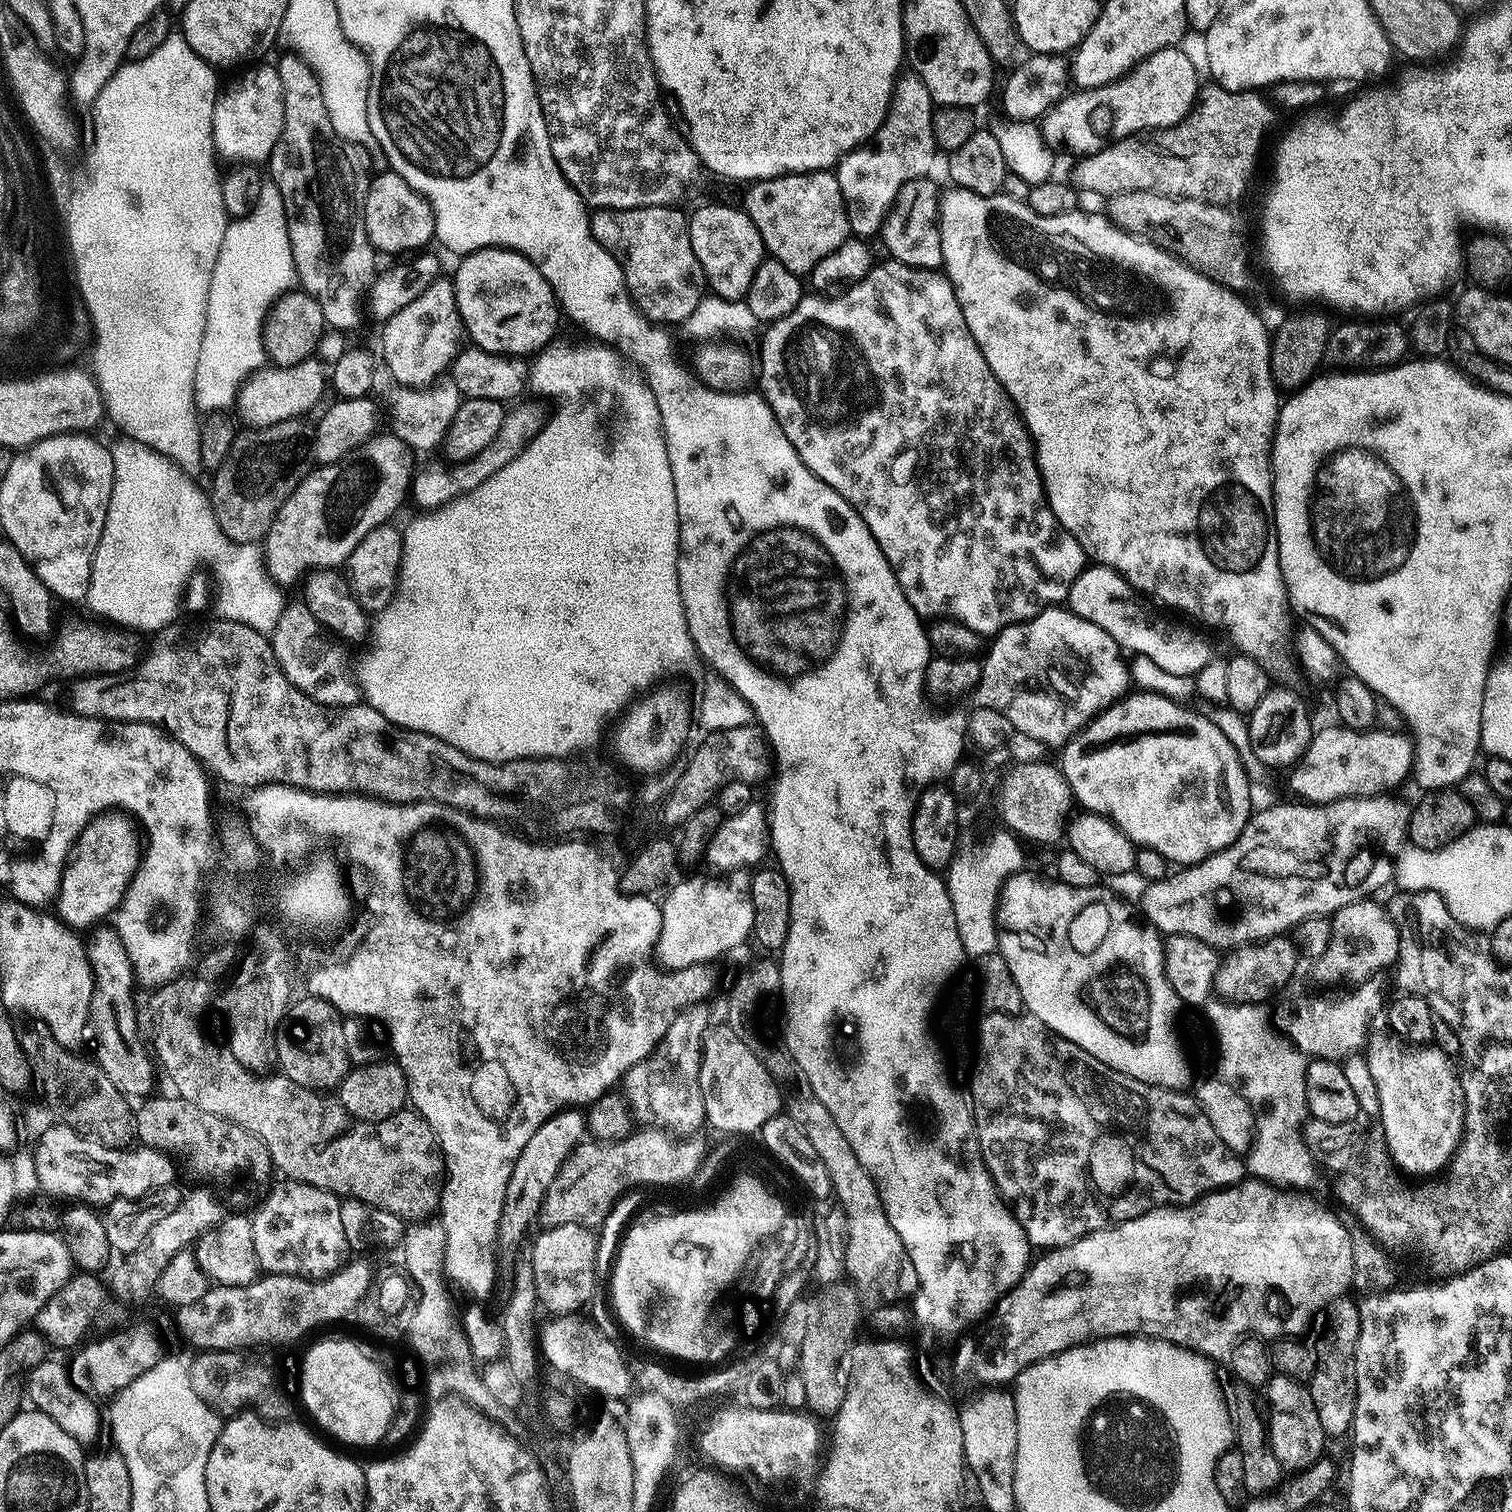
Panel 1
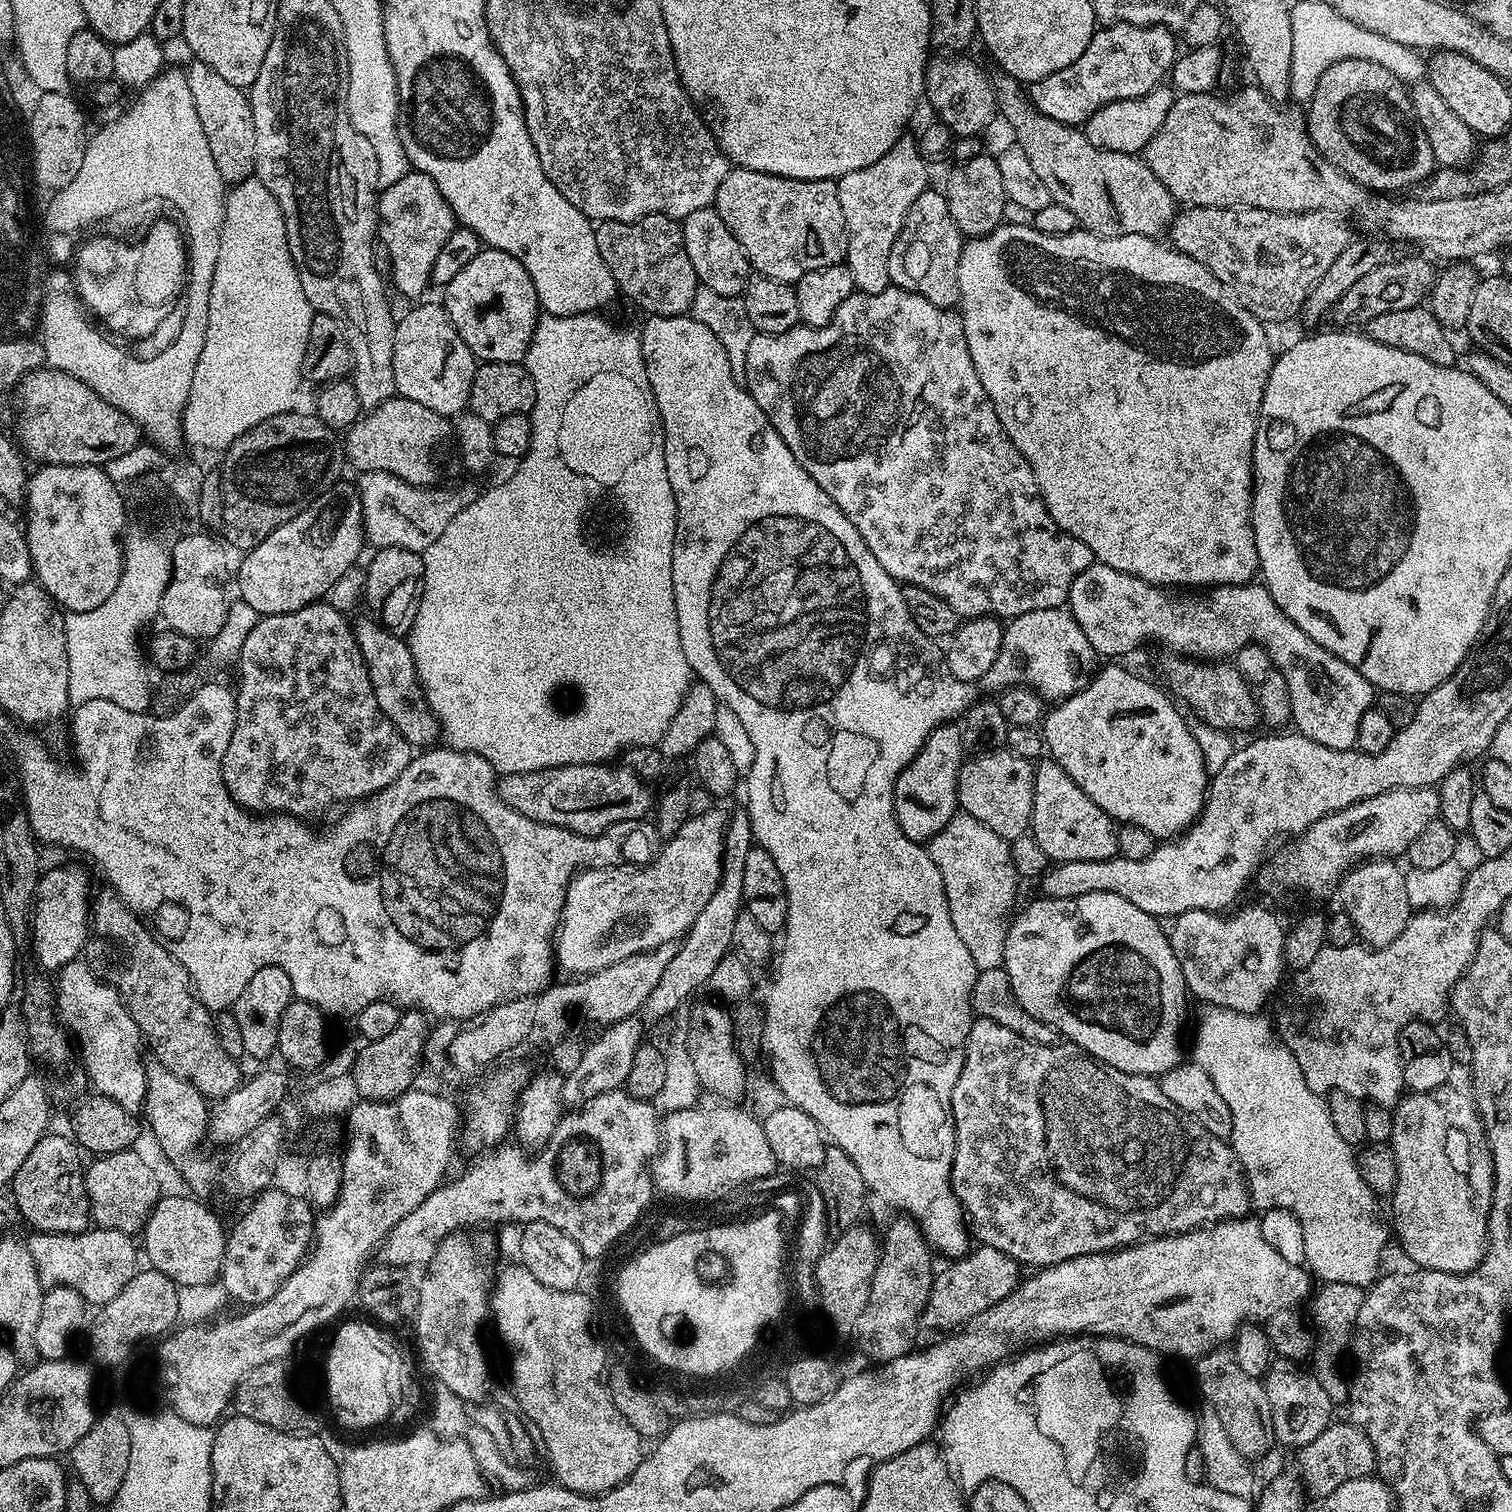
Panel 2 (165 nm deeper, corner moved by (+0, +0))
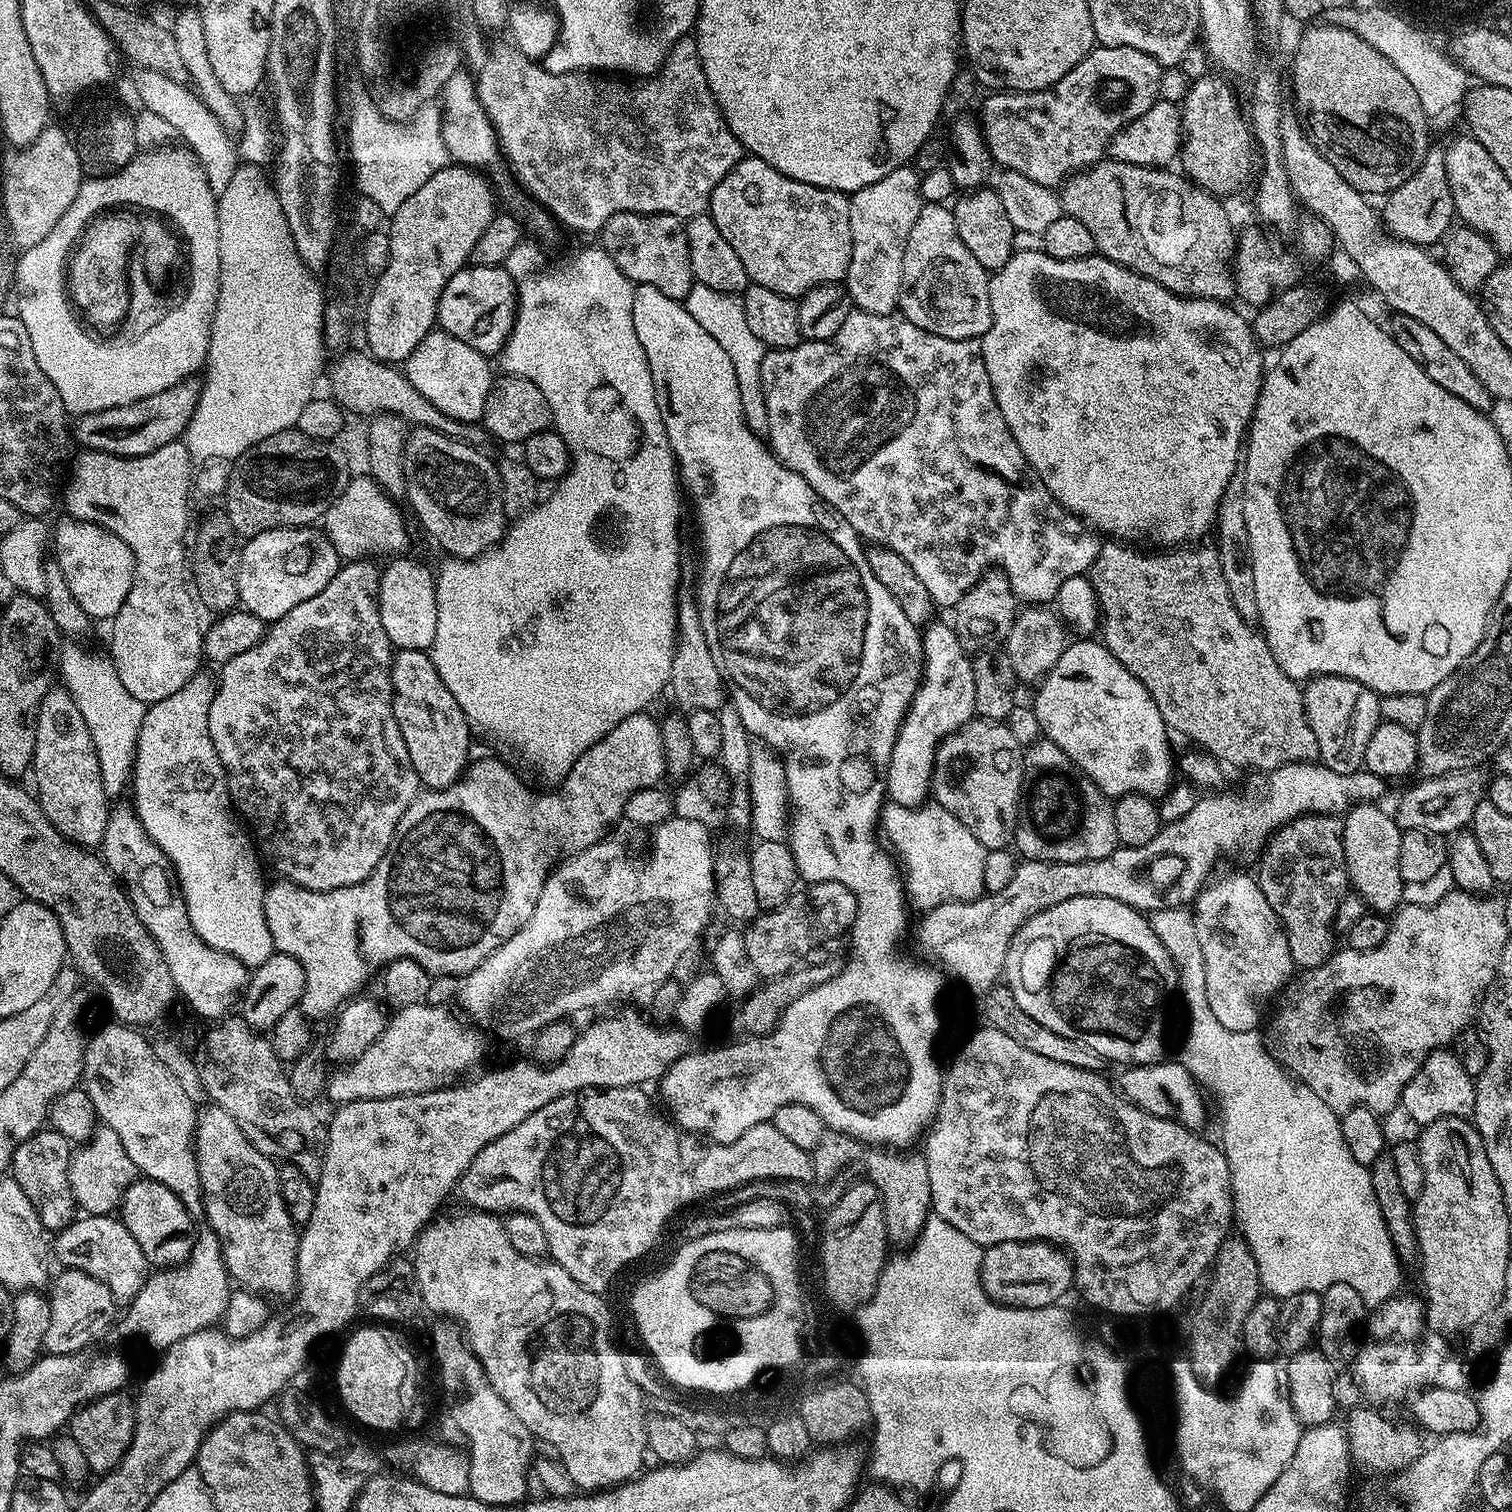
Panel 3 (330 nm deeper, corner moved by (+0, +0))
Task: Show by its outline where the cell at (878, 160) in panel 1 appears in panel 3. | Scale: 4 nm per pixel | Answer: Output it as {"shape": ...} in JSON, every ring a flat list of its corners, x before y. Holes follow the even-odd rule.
{"shape":[[905,166,848,196,852,253,846,287,848,297,861,312,893,314,897,311,906,238,910,238,910,229,922,207,920,179,921,173,915,167]]}

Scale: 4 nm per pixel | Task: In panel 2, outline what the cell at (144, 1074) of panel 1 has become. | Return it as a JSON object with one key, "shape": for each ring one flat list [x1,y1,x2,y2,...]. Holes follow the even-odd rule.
{"shape":[[155,1058,145,1063,146,1094,142,1105,142,1116,146,1128,156,1135,156,1144,164,1151,164,1156,180,1171,182,1179,188,1183,187,1191,200,1198,208,1198,212,1187,218,1184,218,1166,212,1160,203,1160,200,1152,192,1148,195,1140,204,1140,208,1134,209,1101,190,1082,178,1078,166,1066,162,1066]]}

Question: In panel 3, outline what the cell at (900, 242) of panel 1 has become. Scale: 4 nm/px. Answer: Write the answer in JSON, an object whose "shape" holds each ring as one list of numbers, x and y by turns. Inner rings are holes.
{"shape":[[925,203,921,207,918,219,914,221,914,227,910,229,910,238,906,238,906,254,902,258,899,311,906,318,910,318,910,322,914,322,914,326,922,326,922,330,930,330,930,334,938,334,942,338,954,338,955,340,980,340,992,325,992,307,990,306,990,290,988,289,989,275,989,269,984,268,982,262,978,262,978,258,974,258,974,254,970,254,970,250,966,250,962,238,958,238,958,226,954,226,952,208,947,203]]}

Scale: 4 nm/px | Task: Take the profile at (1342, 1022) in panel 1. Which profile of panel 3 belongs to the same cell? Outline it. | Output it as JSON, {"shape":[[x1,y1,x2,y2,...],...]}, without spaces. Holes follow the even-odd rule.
{"shape":[[1449,890,1447,894,1440,899,1438,902,1433,904,1404,904,1403,907,1399,909,1391,917,1388,933,1386,938,1380,946,1374,946,1372,950,1354,950,1353,948,1344,946,1341,947,1342,950,1333,951,1332,955,1328,957,1326,962,1322,962,1318,966,1313,968,1303,969,1299,974,1293,975,1292,979,1288,981,1286,987,1283,989,1282,995,1279,997,1278,1003,1275,1005,1276,1017,1272,1020,1272,1040,1270,1036,1270,1051,1276,1060,1283,1068,1287,1068,1297,1080,1301,1080,1306,1086,1310,1086,1310,1090,1314,1090,1314,1094,1318,1094,1318,1098,1322,1098,1322,1102,1326,1102,1326,1106,1330,1106,1330,1110,1334,1110,1338,1114,1343,1114,1351,1110,1351,1108,1368,1108,1371,1112,1377,1114,1385,1114,1384,1112,1397,1111,1398,1105,1401,1103,1402,1097,1404,1095,1404,1088,1410,1082,1410,1078,1414,1078,1414,1074,1422,1066,1422,1062,1426,1062,1426,1058,1431,1054,1431,1052,1438,1052,1447,1049,1451,1045,1452,1041,1455,1040,1456,1035,1460,1032,1465,1032,1466,1029,1473,1027,1474,1021,1478,1016,1478,1009,1480,1006,1481,999,1485,992,1492,984,1492,980,1496,977,1496,968,1500,964,1500,955,1502,950,1508,943,1510,943,1510,930,1506,926,1504,921,1504,906,1499,899,1495,900,1495,895,1488,894,1477,894,1475,892,1461,892,1459,890]]}

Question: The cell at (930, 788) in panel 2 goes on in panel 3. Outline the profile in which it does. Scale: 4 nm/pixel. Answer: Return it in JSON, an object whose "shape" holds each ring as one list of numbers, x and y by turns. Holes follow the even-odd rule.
{"shape":[[933,622,923,629,922,643,924,646,924,671,920,673,920,685,916,687,916,692,912,695,912,701,896,735,886,777,887,799,893,804,906,807,918,807,929,799,932,791,932,766,936,761,938,746,947,736,957,732,964,724,969,724,976,716,973,657,957,638,955,627,951,623]]}

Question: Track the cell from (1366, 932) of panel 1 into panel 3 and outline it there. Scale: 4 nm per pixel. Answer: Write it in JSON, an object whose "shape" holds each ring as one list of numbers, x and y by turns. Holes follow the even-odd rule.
{"shape":[[1376,802,1355,804,1343,813,1342,846,1351,891,1359,894,1373,913,1392,914,1401,907,1404,898,1405,883,1398,870,1402,829,1396,823,1393,813,1383,812,1380,806]]}

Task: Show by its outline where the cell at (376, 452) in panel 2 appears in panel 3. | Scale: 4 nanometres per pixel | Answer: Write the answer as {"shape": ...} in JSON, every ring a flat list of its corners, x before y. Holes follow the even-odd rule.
{"shape":[[413,427,404,447,404,472,408,475,407,503,412,503,413,514,448,551,445,553,458,560,476,559,495,546,506,531,504,485,500,482,500,470,484,454,481,449,433,428]]}

